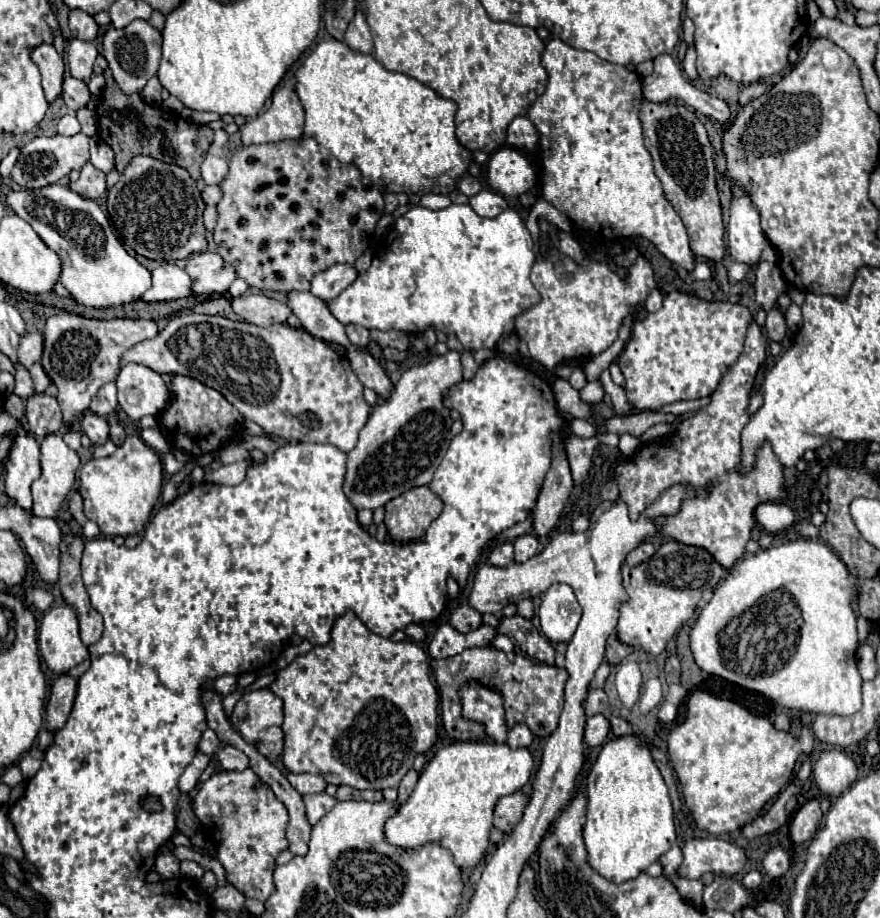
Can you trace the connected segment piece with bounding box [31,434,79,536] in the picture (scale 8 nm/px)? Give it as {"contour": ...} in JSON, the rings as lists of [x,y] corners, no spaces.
{"contour":[[[49,434],[43,442],[41,442],[41,476],[31,484],[31,492],[33,492],[33,514],[35,516],[49,516],[55,518],[61,534],[67,536],[71,534],[71,526],[65,520],[59,520],[59,510],[61,504],[65,500],[65,496],[71,492],[73,484],[75,484],[75,474],[79,468],[79,456],[75,450],[71,450],[61,436],[57,434]]]}

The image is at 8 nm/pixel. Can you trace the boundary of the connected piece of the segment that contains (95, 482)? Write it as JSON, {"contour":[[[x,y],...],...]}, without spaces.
{"contour":[[[137,434],[127,436],[123,446],[109,458],[91,458],[79,476],[79,494],[85,502],[85,516],[99,524],[105,536],[133,536],[143,532],[151,518],[153,506],[161,494],[163,466],[155,450],[151,450]]]}

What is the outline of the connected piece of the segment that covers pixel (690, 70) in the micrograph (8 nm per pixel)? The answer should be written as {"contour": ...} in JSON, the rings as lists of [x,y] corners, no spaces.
{"contour":[[[693,46],[687,48],[687,54],[685,54],[685,60],[683,60],[683,70],[689,78],[697,78],[697,72],[695,72],[695,58],[697,58],[697,52]]]}

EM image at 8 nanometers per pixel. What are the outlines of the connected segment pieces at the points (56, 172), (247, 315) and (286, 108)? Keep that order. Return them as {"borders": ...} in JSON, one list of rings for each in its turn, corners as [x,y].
{"borders":[[[[75,134],[75,136],[37,136],[31,142],[27,142],[21,148],[21,154],[13,166],[11,180],[23,188],[43,188],[49,184],[59,182],[63,176],[67,176],[73,168],[81,170],[83,164],[89,160],[89,136]]],[[[245,294],[231,300],[233,312],[255,326],[271,326],[277,322],[285,322],[291,314],[291,308],[275,298],[265,294]]],[[[281,86],[273,92],[273,104],[259,118],[249,120],[241,138],[243,144],[263,144],[263,142],[279,142],[287,138],[303,136],[303,106],[299,104],[299,96],[295,96],[295,88]]]]}

